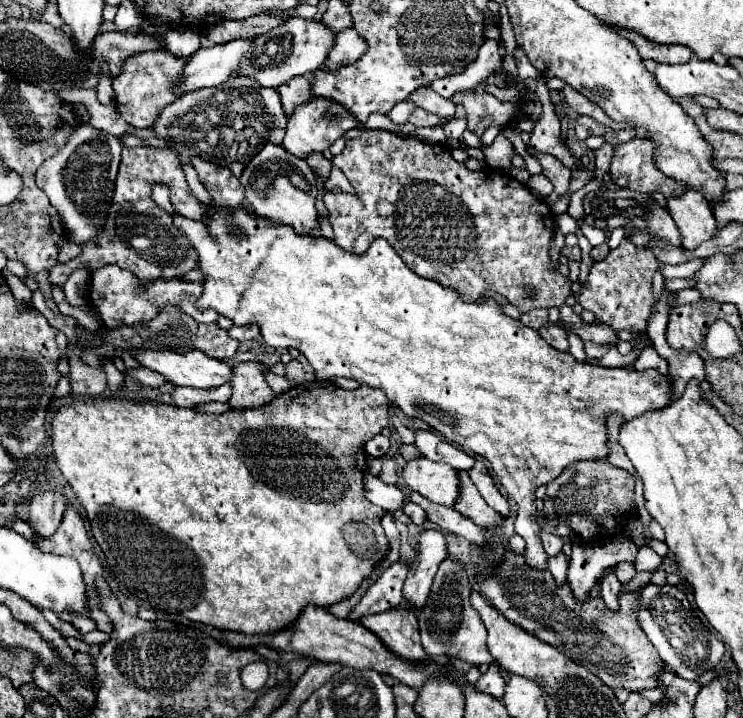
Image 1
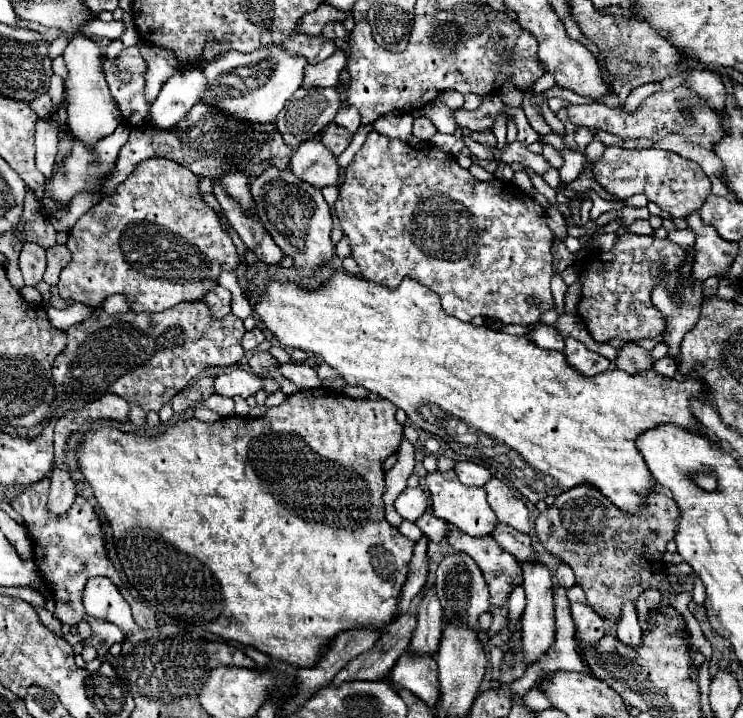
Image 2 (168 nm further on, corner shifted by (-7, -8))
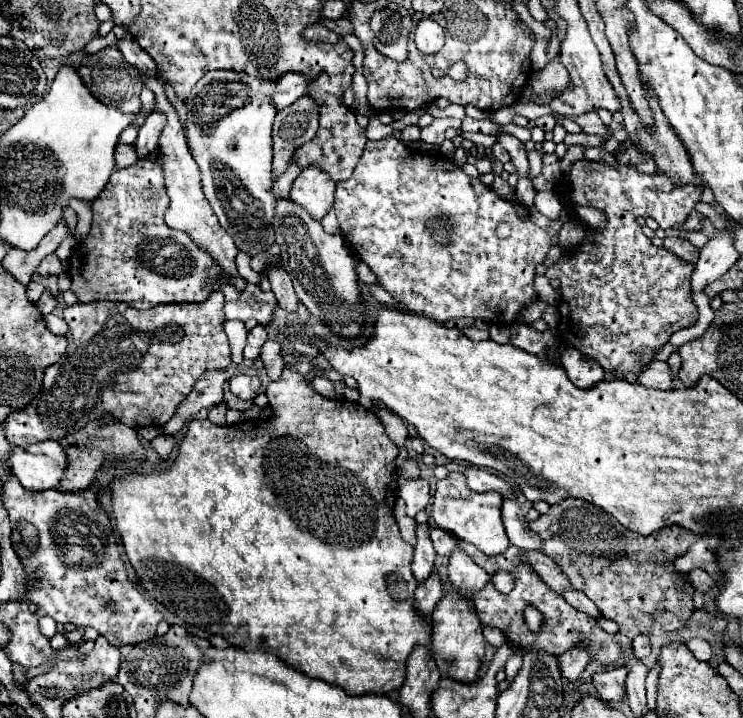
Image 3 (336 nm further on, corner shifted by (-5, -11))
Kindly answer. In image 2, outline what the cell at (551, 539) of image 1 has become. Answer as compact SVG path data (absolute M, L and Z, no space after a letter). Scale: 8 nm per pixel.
M559 562L559 568L555 572L555 578L557 578L559 586L563 586L563 588L571 588L575 584L573 570L567 566L567 562Z

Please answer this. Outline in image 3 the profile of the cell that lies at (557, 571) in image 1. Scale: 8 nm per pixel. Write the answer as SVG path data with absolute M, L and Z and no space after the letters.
M625 666L611 667L607 671L595 673L593 685L605 701L619 701L625 695L625 681L629 671Z

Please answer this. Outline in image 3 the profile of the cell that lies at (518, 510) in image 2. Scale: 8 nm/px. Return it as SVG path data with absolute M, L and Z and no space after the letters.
M511 499L503 501L503 523L505 523L505 531L507 531L511 545L515 545L517 549L523 549L523 551L541 549L539 535L527 527L527 519L517 501L511 501Z

